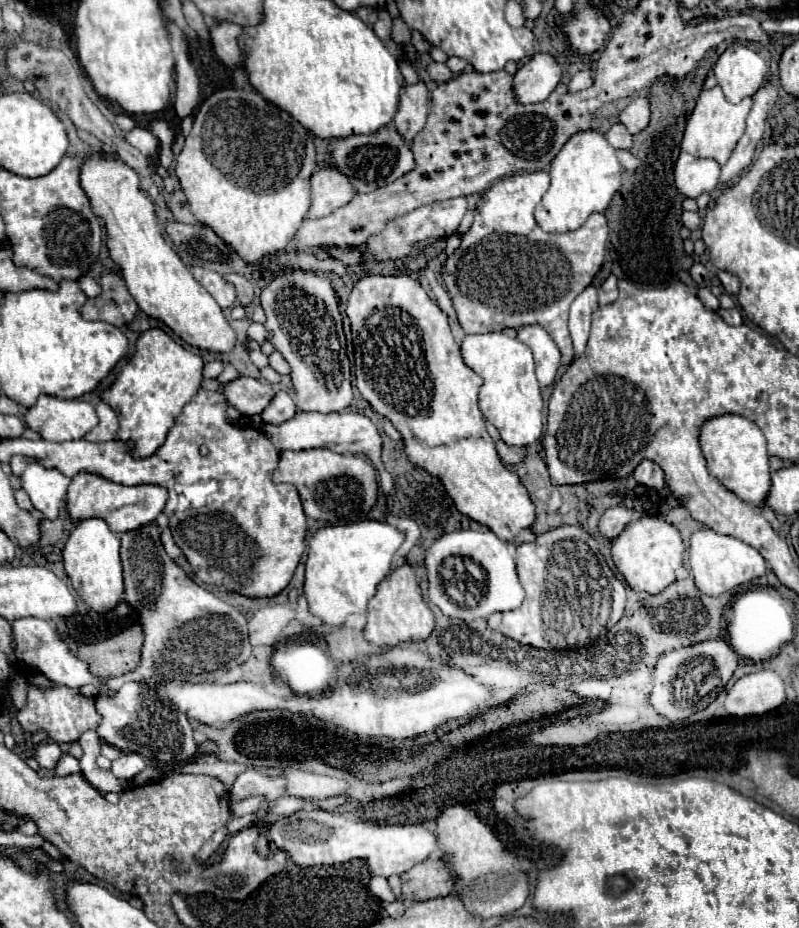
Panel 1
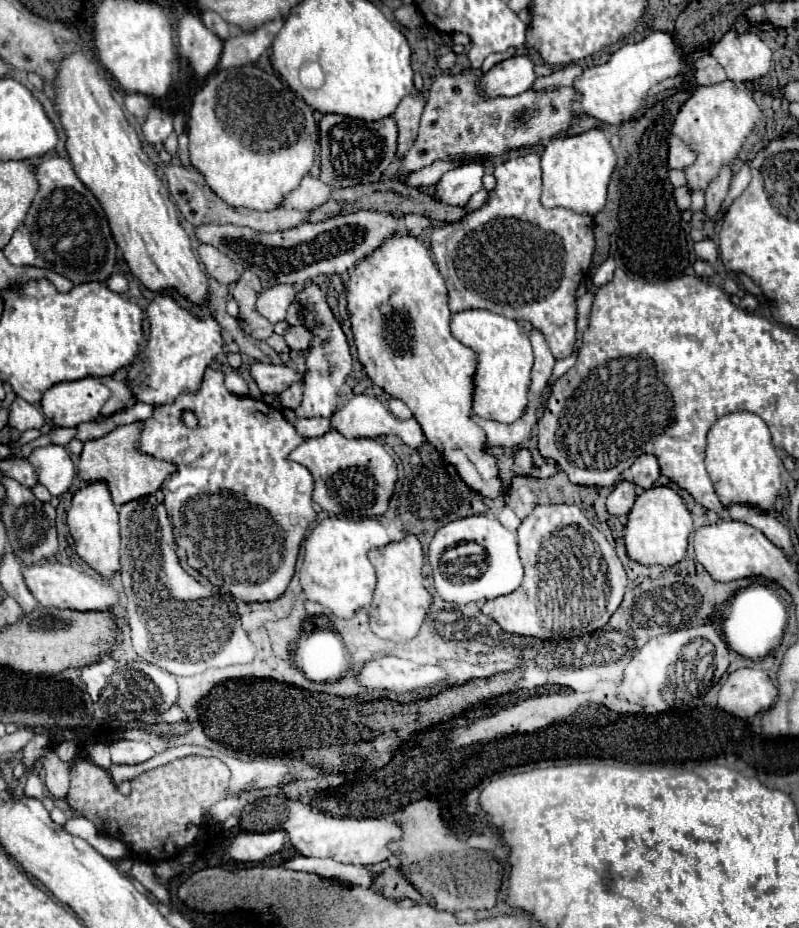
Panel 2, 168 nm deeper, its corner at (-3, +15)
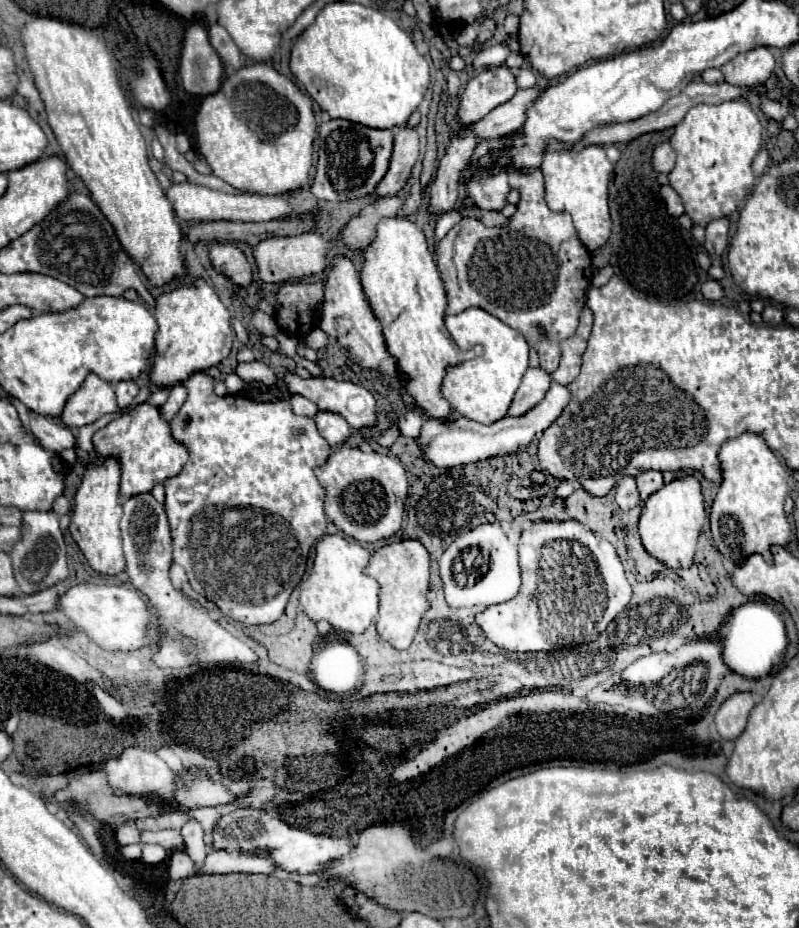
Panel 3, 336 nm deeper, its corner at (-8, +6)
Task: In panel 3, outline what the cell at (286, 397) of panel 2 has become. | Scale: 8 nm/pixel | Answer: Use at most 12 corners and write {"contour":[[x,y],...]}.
{"contour":[[292,395],[294,413],[314,417],[320,411],[316,403],[302,395]]}

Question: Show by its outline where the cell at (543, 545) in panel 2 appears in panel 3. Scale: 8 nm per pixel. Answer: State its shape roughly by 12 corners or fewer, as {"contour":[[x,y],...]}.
{"contour":[[522,533],[518,595],[476,615],[506,651],[590,643],[630,603],[612,543]]}

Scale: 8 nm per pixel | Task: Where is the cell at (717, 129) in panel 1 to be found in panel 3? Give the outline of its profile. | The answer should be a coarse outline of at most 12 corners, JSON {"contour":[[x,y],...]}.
{"contour":[[744,99],[674,127],[668,183],[692,223],[730,217],[756,181]]}

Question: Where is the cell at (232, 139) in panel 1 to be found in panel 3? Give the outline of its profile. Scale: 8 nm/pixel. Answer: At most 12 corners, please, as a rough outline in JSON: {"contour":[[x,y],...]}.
{"contour":[[270,63],[202,101],[196,143],[248,193],[310,179],[312,99]]}

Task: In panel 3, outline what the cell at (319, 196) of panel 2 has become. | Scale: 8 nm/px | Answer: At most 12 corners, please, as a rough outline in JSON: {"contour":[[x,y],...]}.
{"contour":[[188,181],[166,197],[178,221],[272,221],[278,195],[228,195]]}

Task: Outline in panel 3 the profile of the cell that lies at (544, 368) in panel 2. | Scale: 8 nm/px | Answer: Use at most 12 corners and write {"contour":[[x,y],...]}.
{"contour":[[540,367],[522,377],[508,415],[520,417],[544,399],[550,375]]}

